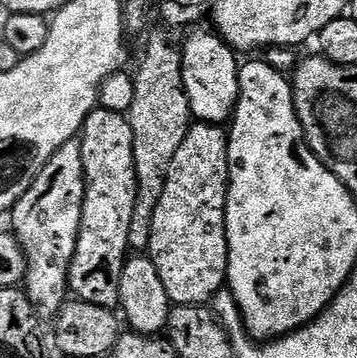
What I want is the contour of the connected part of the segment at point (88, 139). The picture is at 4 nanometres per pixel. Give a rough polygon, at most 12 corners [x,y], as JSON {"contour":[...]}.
{"contour":[[126,114],[79,134],[85,202],[69,268],[78,301],[113,309],[137,198]]}

